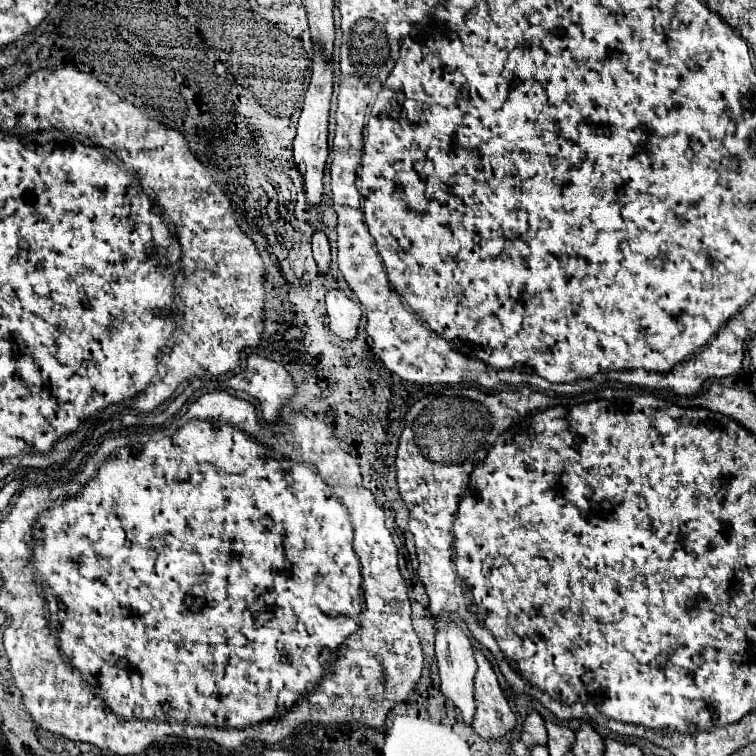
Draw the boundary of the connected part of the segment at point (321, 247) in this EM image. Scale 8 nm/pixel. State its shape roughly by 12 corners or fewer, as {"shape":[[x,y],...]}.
{"shape":[[325,231],[313,235],[313,257],[321,273],[327,273],[329,239]]}

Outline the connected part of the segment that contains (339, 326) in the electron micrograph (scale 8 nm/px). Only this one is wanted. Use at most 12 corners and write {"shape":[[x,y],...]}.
{"shape":[[339,287],[327,289],[331,331],[353,339],[359,305]]}

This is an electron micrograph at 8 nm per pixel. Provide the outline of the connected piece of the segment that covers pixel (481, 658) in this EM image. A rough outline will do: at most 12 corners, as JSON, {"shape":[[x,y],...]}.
{"shape":[[479,649],[473,729],[497,739],[515,727],[515,713]]}

